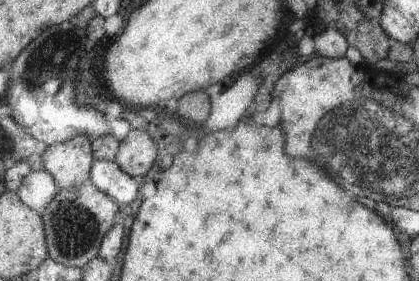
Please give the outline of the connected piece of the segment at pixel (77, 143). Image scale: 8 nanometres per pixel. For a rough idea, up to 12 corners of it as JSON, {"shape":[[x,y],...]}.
{"shape":[[88,136],[48,146],[43,169],[61,190],[90,181]]}

